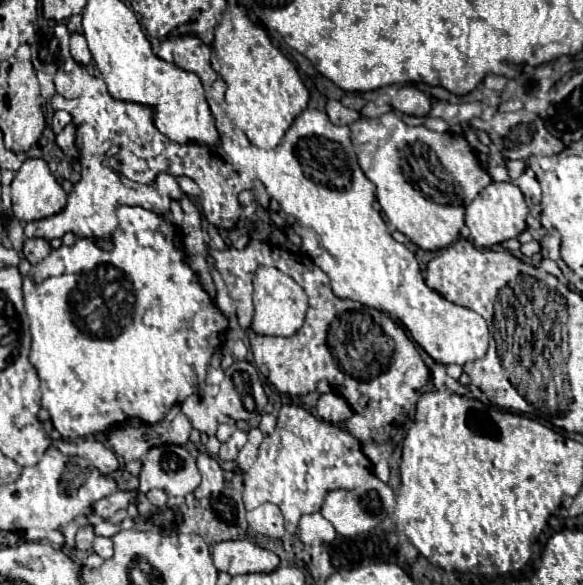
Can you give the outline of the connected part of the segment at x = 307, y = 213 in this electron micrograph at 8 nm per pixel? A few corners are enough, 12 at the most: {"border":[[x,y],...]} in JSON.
{"border":[[309,108],[263,182],[337,298],[441,364],[483,316],[429,290],[373,208],[349,126]]}

